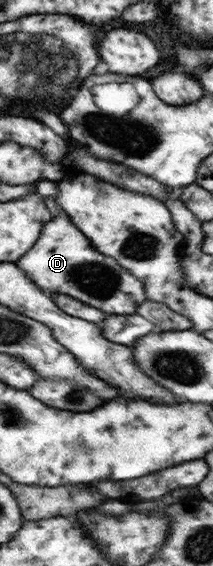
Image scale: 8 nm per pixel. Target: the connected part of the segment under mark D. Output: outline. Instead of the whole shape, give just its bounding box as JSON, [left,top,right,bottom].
[17,213,146,315]

